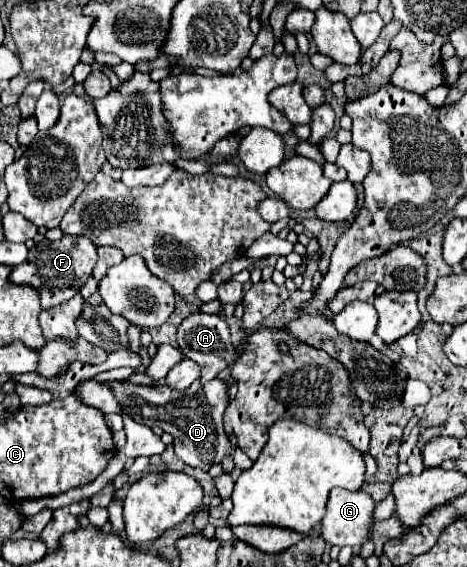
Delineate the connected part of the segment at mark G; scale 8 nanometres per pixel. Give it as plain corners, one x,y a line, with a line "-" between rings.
333,489
321,535
329,545
359,549
373,533
375,501
365,491

